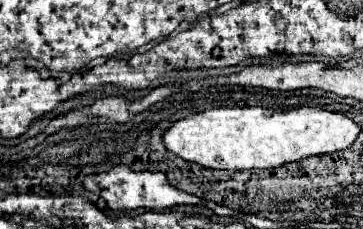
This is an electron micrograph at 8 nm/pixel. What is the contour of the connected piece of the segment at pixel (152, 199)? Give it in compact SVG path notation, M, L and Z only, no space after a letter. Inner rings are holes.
M116 165L112 167L110 171L104 171L104 173L92 173L84 179L82 183L88 191L92 193L98 193L100 197L106 199L108 207L110 209L138 209L138 207L144 207L144 209L154 209L154 211L160 211L160 209L170 209L174 205L182 205L182 203L204 203L200 197L196 195L190 195L186 191L180 191L176 189L174 185L170 185L166 173L162 171L134 171L132 167L126 167L126 165Z

